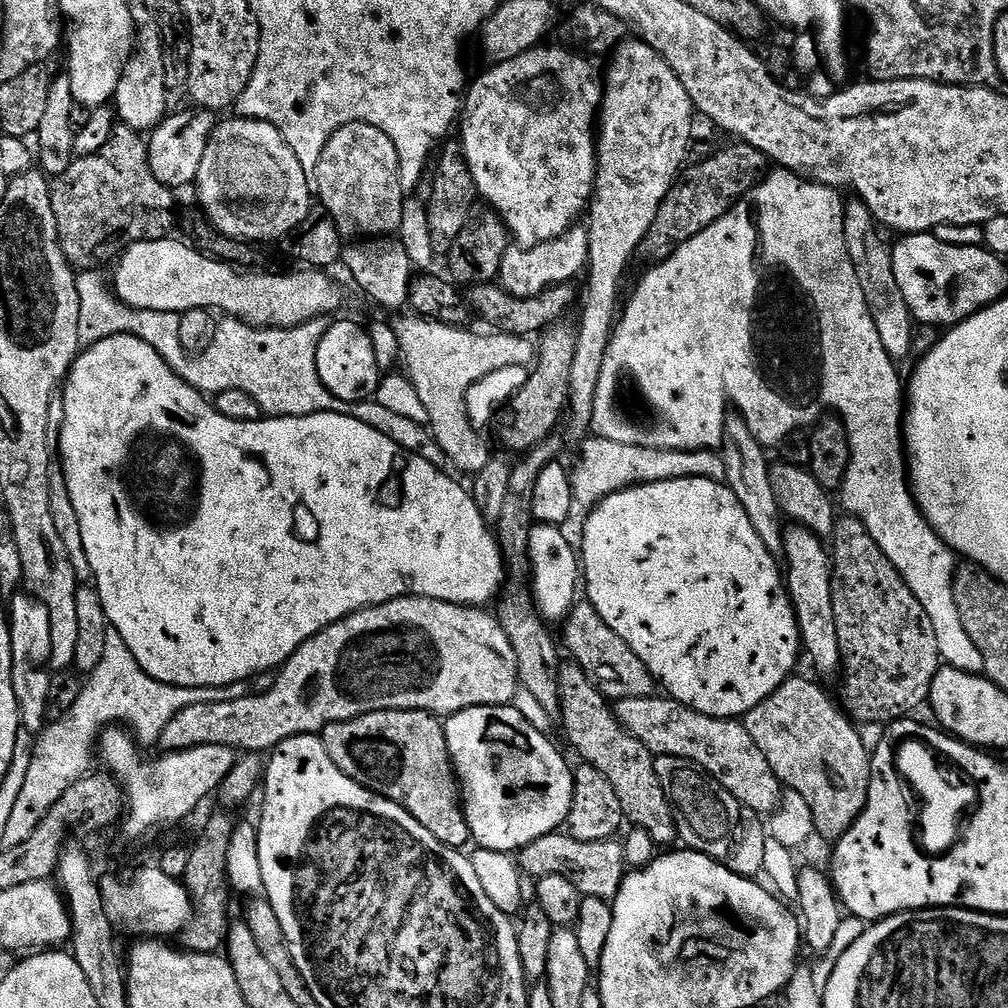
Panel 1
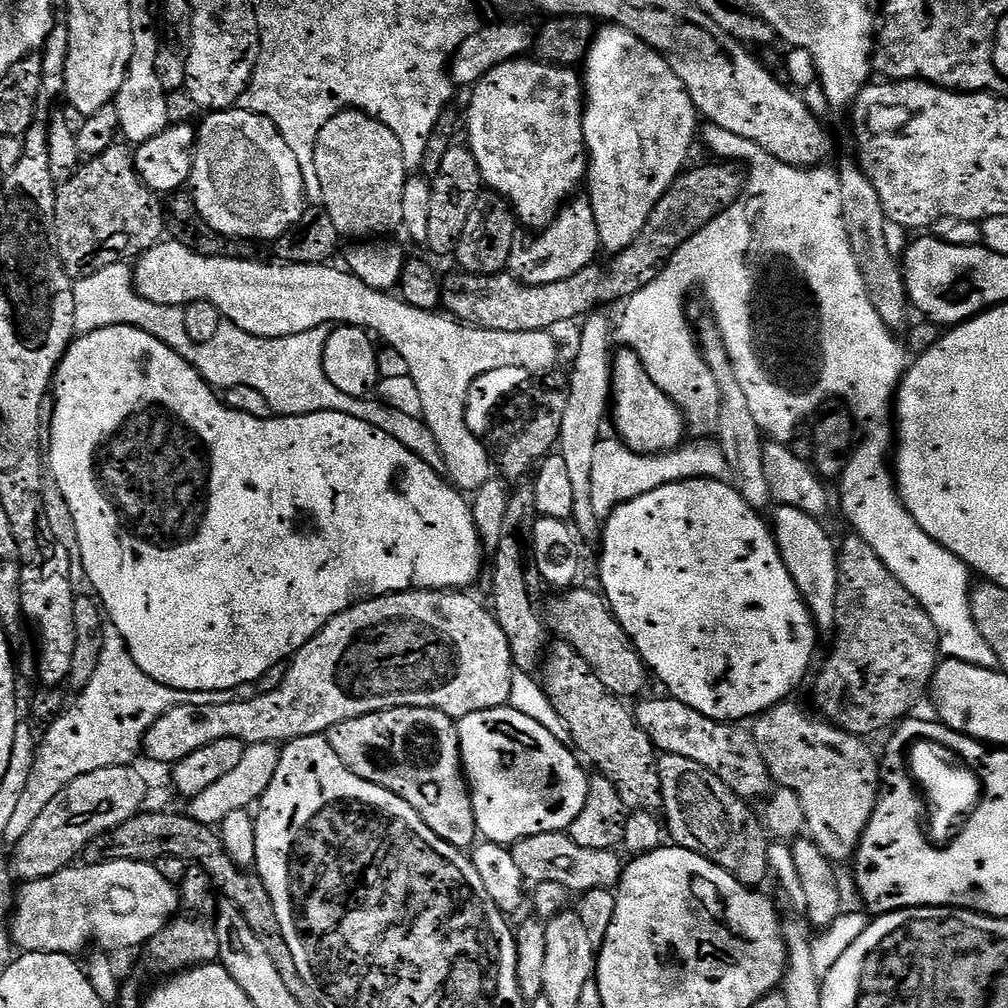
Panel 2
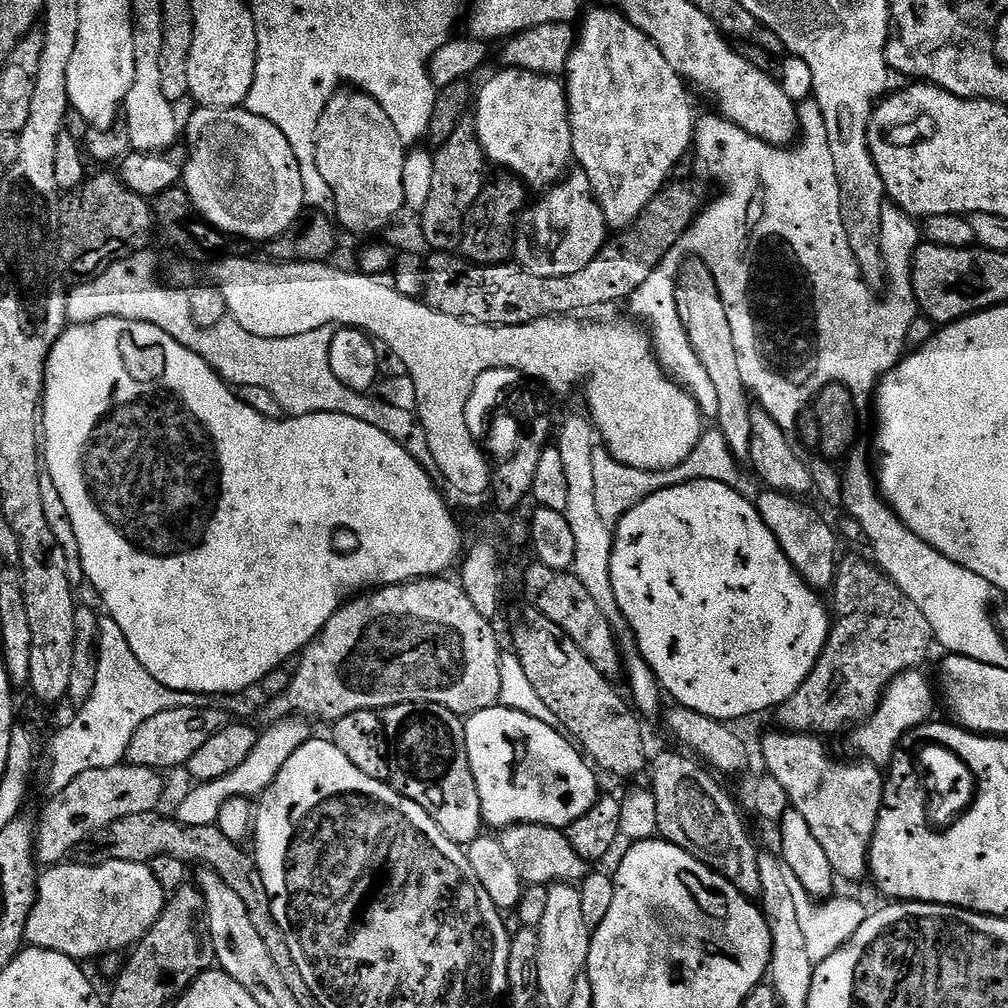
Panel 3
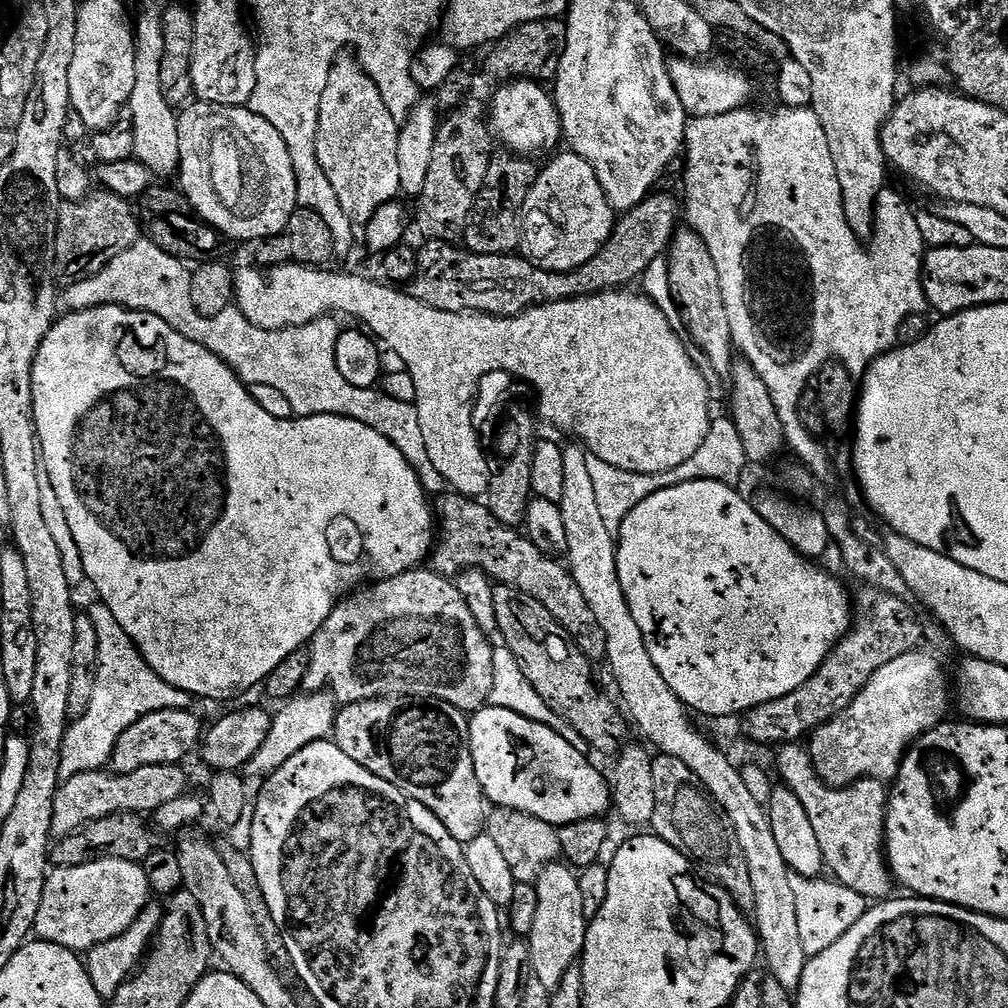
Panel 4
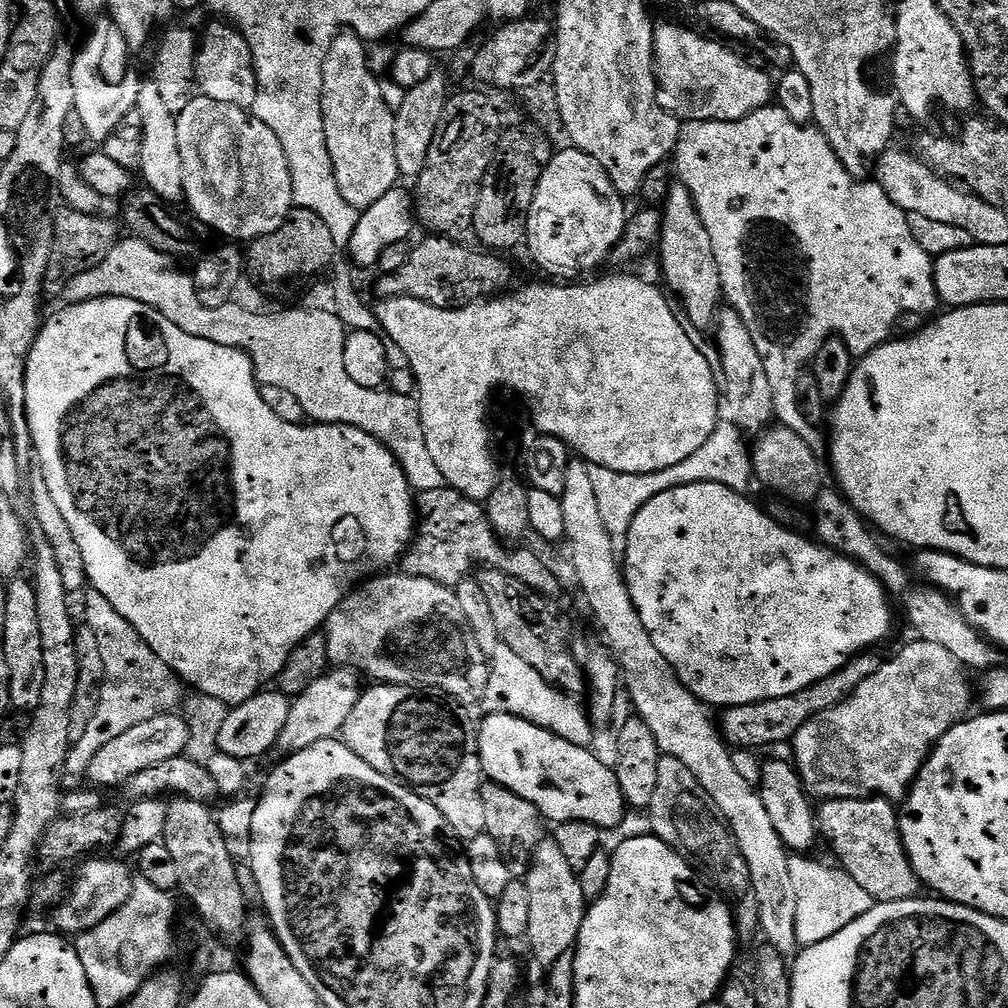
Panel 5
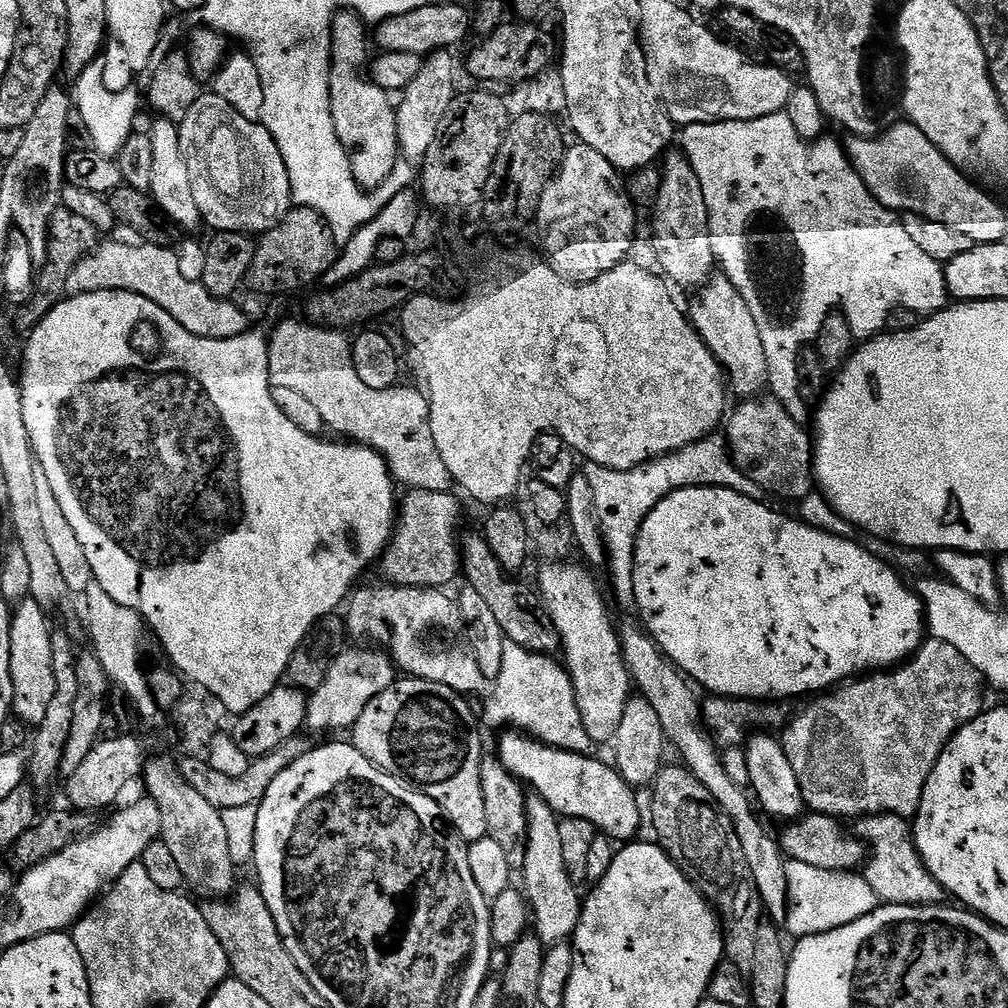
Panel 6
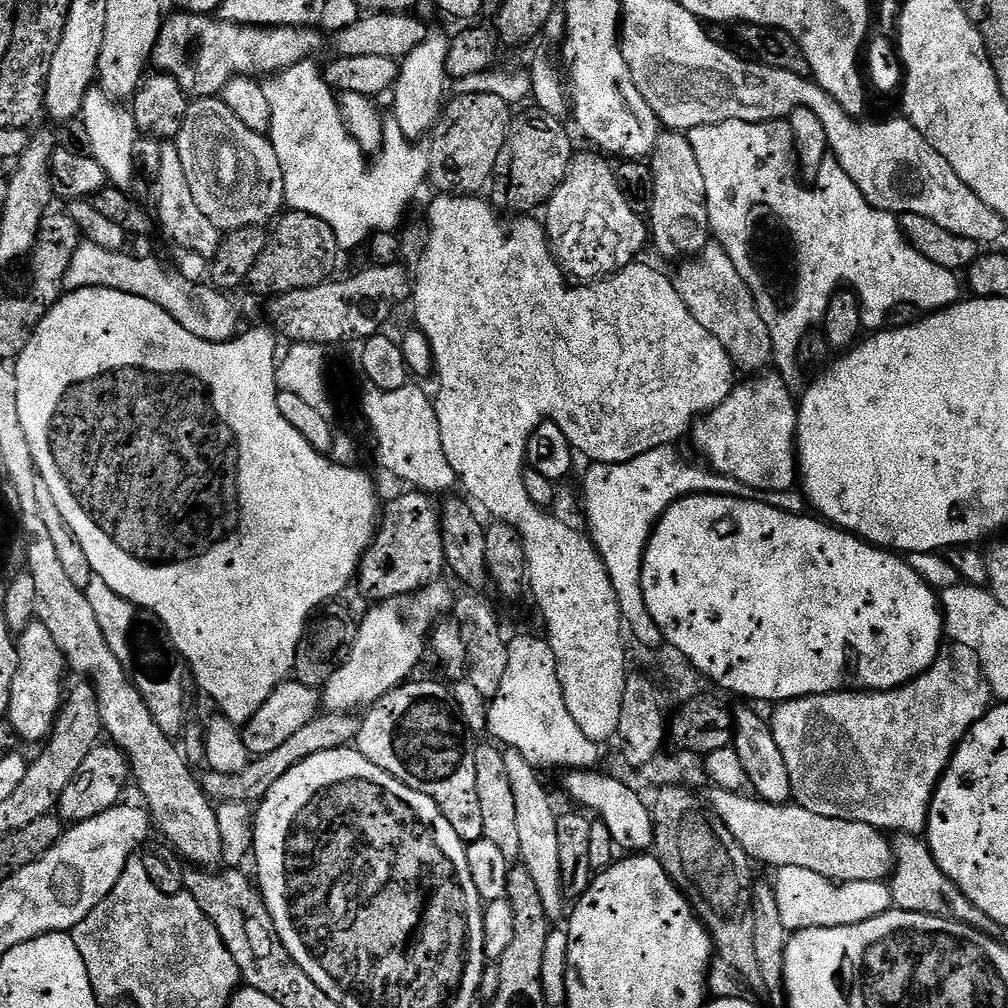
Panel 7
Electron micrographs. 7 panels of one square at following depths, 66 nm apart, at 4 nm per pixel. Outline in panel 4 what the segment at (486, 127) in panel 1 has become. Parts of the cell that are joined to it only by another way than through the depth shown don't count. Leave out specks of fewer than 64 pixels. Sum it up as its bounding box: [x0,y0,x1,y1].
[490,80,562,158]

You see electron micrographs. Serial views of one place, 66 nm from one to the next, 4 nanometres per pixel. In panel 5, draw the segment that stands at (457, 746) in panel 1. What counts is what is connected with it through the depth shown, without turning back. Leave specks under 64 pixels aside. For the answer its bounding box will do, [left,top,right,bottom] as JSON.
[478,712,626,830]

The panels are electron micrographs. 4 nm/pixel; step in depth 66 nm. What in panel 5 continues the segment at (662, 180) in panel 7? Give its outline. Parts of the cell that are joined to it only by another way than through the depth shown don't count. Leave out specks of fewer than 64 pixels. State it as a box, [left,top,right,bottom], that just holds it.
[658,183,722,333]

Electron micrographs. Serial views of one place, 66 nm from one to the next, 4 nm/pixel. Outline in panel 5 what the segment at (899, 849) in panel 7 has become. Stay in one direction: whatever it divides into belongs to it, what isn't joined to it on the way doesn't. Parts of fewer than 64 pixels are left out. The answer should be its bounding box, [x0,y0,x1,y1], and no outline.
[818,798,922,904]

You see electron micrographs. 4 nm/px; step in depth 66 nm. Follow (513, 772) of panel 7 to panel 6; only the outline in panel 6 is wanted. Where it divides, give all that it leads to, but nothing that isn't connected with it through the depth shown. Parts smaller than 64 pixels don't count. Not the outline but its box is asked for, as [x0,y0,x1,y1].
[520,795,582,946]

